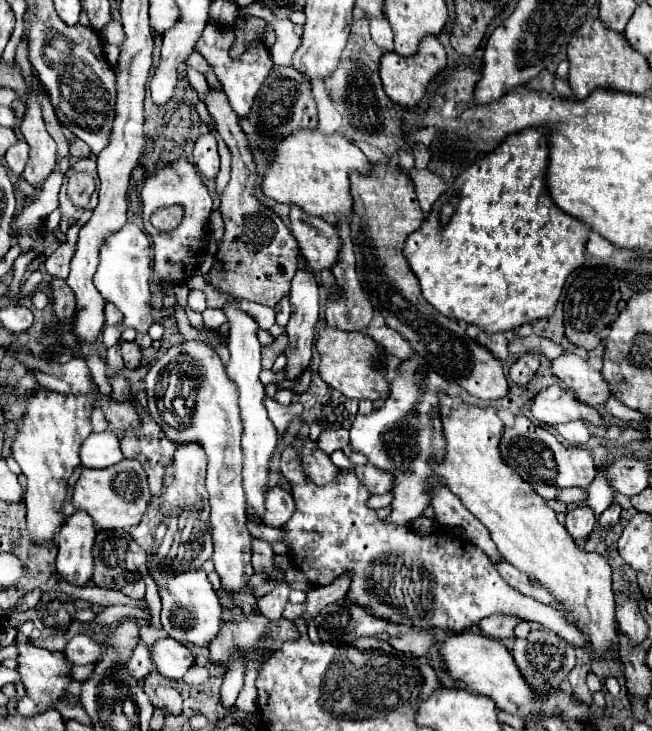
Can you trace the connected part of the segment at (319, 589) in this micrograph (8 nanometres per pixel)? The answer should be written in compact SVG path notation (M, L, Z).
M346 572L346 574L340 574L334 582L326 584L326 586L316 586L308 592L308 598L306 598L306 612L304 612L304 618L310 620L314 618L324 606L344 598L350 590L350 582L352 582L352 574Z

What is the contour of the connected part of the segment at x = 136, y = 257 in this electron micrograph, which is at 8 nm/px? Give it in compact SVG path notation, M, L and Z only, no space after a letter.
M128 222L118 232L114 232L112 236L106 238L106 244L100 248L100 262L98 262L98 270L94 274L94 286L98 288L98 292L108 302L112 302L124 316L120 324L106 326L106 330L102 334L106 348L114 346L120 340L122 330L126 330L126 328L134 328L136 332L146 334L148 328L152 326L154 316L152 316L150 278L152 278L152 244L150 244L150 238L142 228Z

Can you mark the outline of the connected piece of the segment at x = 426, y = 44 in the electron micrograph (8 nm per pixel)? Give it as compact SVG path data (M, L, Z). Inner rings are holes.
M424 38L418 46L418 52L410 58L402 58L396 52L388 52L382 56L380 60L380 78L384 84L384 92L388 94L388 98L394 104L406 106L406 108L414 108L422 102L422 98L428 94L428 90L434 86L434 80L438 78L438 74L446 68L448 60L446 60L446 50L440 44L438 38Z

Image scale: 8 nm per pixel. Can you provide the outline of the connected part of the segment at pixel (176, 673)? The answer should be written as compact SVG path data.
M170 636L160 638L150 650L156 670L166 678L182 680L184 674L194 666L194 656L190 648Z

